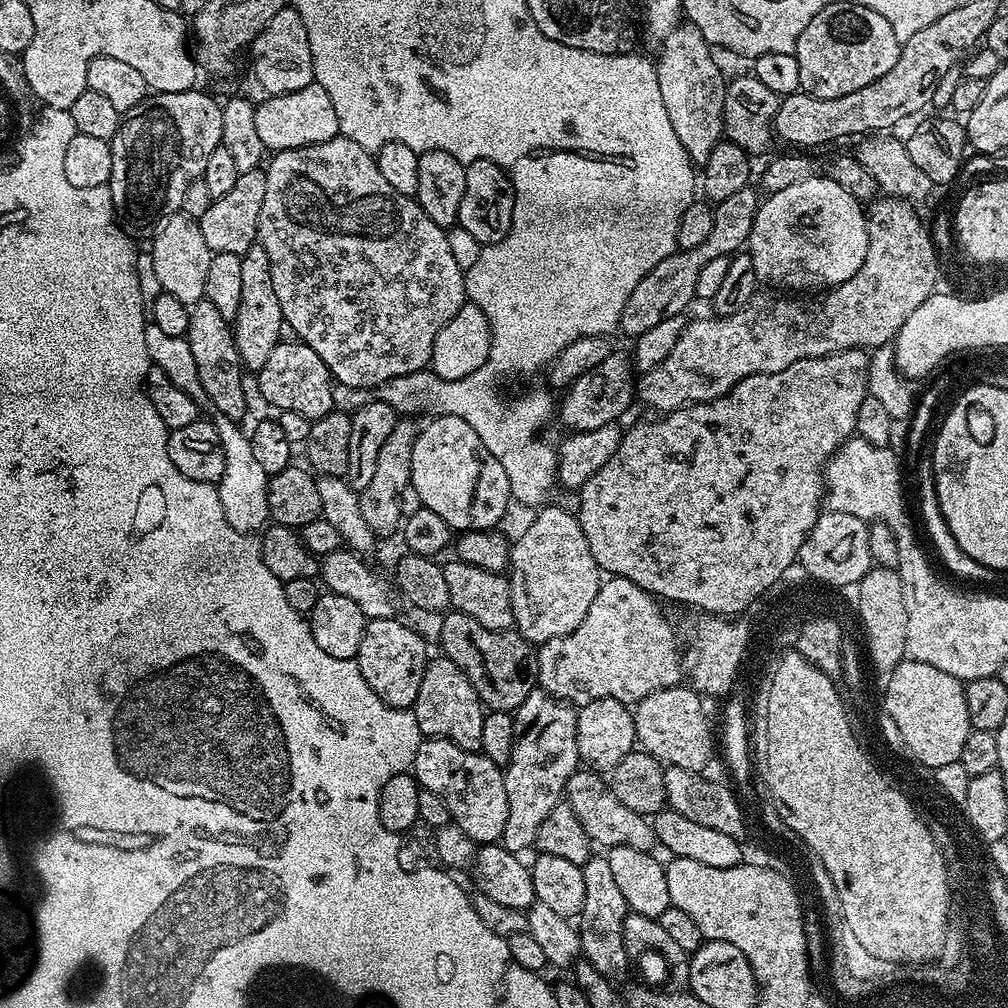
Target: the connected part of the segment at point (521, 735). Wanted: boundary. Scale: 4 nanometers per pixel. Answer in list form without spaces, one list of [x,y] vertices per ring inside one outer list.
[[[533,690],[518,706],[514,713],[516,722],[516,741],[510,762],[503,769],[504,781],[506,782],[506,830],[502,830],[499,843],[506,850],[517,854],[524,854],[527,848],[531,849],[538,838],[538,826],[542,826],[546,814],[554,810],[554,806],[561,803],[565,795],[568,780],[581,767],[582,761],[576,745],[576,714],[577,709],[573,705],[555,700],[549,692]]]

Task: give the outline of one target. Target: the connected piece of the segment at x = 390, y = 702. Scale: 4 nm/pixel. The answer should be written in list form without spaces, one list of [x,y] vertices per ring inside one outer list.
[[[389,618],[365,623],[355,662],[362,670],[362,678],[366,678],[366,686],[382,698],[386,707],[411,709],[418,698],[418,686],[422,686],[422,674],[429,659],[423,638],[414,629],[407,628],[400,618]]]

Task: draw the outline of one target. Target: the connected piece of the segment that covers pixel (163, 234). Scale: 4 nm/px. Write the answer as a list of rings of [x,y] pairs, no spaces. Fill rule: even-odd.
[[[181,211],[175,212],[175,214],[168,215],[166,219],[160,221],[153,233],[152,239],[154,239],[154,242],[150,245],[150,251],[153,256],[154,269],[158,281],[160,281],[162,286],[162,291],[169,293],[174,299],[178,299],[178,301],[187,306],[196,304],[197,301],[203,299],[205,297],[204,292],[209,263],[213,255],[209,247],[206,246],[199,221],[195,217],[188,216]]]

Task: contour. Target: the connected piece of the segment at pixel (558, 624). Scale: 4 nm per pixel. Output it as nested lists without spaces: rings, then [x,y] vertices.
[[[544,506],[539,509],[535,513],[536,516],[533,518],[532,521],[529,522],[528,525],[525,526],[524,528],[524,533],[521,534],[520,537],[517,538],[517,540],[513,539],[510,544],[510,551],[508,554],[508,568],[510,571],[507,573],[507,578],[508,578],[508,585],[510,586],[510,598],[512,599],[512,605],[514,606],[514,628],[515,631],[520,633],[520,636],[522,638],[526,638],[529,642],[532,643],[534,646],[539,646],[547,642],[550,638],[562,638],[566,634],[570,634],[573,630],[576,629],[578,626],[578,622],[582,622],[582,618],[586,618],[586,610],[590,610],[590,602],[594,602],[594,594],[598,594],[598,590],[600,589],[601,583],[602,583],[602,573],[600,570],[600,567],[596,565],[594,562],[594,554],[590,554],[590,546],[586,546],[586,534],[582,534],[582,526],[580,525],[579,519],[575,515],[572,516],[570,513],[567,512],[566,509],[564,508],[552,508],[553,506]]]

